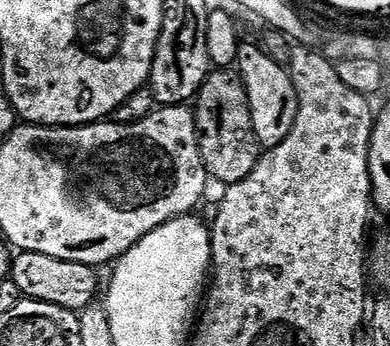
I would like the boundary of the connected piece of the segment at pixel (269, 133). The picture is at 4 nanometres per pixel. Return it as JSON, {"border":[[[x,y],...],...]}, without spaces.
{"border":[[[247,43],[240,47],[237,71],[247,91],[253,130],[260,145],[264,149],[276,148],[278,144],[285,142],[285,138],[289,138],[289,130],[293,130],[293,122],[297,122],[299,99],[290,71],[284,65],[282,68],[269,53],[262,52],[257,45]]]}

